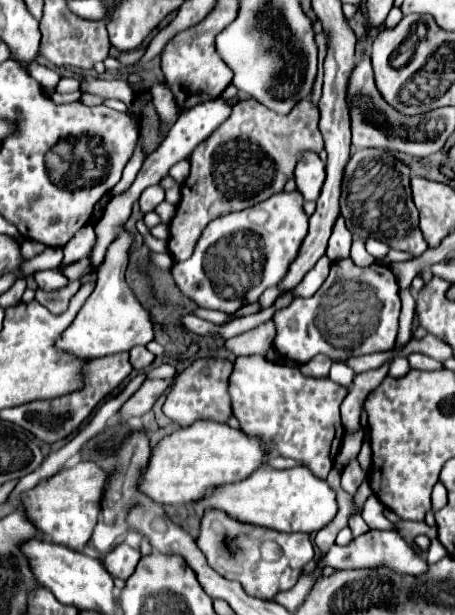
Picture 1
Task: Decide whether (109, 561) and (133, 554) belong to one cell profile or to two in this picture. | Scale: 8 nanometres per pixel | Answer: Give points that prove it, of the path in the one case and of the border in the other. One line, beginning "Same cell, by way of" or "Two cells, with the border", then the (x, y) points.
Same cell, by way of (127, 550)

